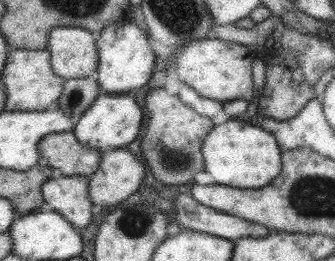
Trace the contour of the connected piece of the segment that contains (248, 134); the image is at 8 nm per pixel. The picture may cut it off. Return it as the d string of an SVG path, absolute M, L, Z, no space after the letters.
M242 118L213 125L201 144L201 155L206 172L216 184L238 189L262 188L281 171L281 153L275 138L264 129Z

